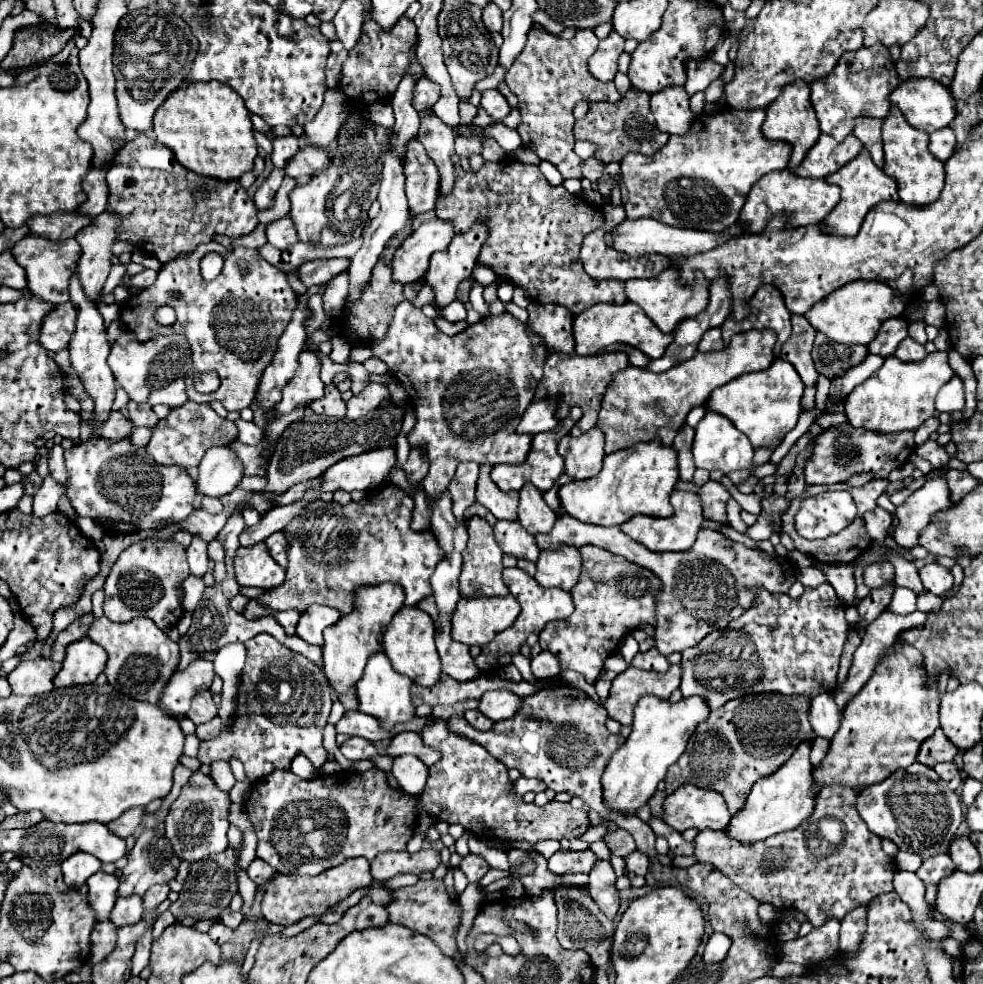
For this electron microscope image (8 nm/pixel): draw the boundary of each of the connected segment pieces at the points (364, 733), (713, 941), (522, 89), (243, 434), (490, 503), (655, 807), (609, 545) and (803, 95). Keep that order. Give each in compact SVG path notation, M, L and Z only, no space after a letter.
M347 711L335 727L337 727L337 733L345 733L349 737L359 735L369 741L385 739L385 733L381 733L381 729L377 729L377 721L373 721L373 717L369 717L367 713L361 713L361 711Z
M713 933L705 945L705 951L703 951L703 963L705 965L715 965L719 961L723 961L723 957L727 955L729 951L729 945L731 941L727 939L727 935L723 933Z
M543 29L529 31L525 49L507 71L505 83L519 97L521 125L517 133L523 139L523 147L531 149L539 159L557 167L563 179L583 179L581 159L574 151L573 109L579 101L607 101L616 103L622 99L613 81L599 81L589 71L589 57L595 53L599 39L593 29L579 29L573 39L555 37Z
M237 419L235 425L237 425L237 429L239 429L239 437L237 437L237 439L239 439L241 443L247 443L247 445L257 445L257 443L261 443L261 439L263 439L263 429L259 429L257 425L253 425L253 421L247 423L247 421L243 421L243 419Z
M491 465L481 467L479 481L477 481L477 503L487 507L497 519L515 521L517 519L517 505L519 505L519 493L517 491L501 491L489 477Z
M657 791L653 795L653 799L649 799L649 807L651 807L651 813L655 817L663 817L663 801L665 801L665 797L667 797L665 791Z
M561 513L549 533L535 535L535 543L541 551L559 549L563 545L577 549L583 545L597 545L657 573L657 577L663 581L663 589L661 597L657 597L655 647L663 655L693 647L707 633L725 629L729 621L741 617L747 609L753 607L757 589L763 587L767 591L787 593L795 581L793 567L787 559L749 549L743 543L735 543L713 529L701 529L695 545L683 553L649 553L645 545L633 541L619 527L587 525L573 521L573 517L567 513Z
M797 81L793 85L787 85L781 91L781 97L777 97L777 101L773 101L773 105L769 105L769 109L765 109L765 113L767 113L767 117L765 117L765 123L763 123L763 135L767 139L791 143L793 153L791 153L787 169L791 169L791 171L797 169L801 165L803 157L807 155L807 151L817 143L817 139L821 135L819 121L815 117L811 101L809 101L809 85L797 83Z

